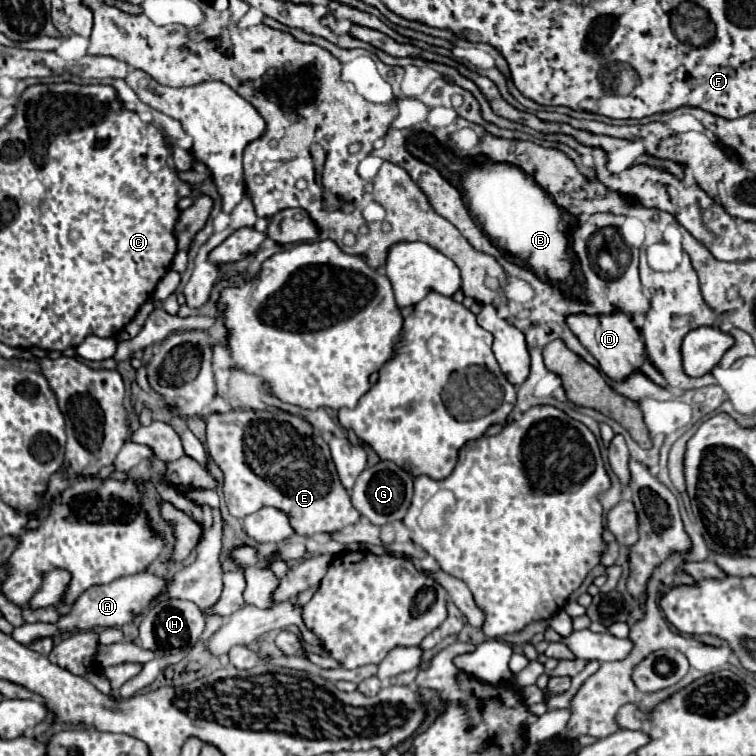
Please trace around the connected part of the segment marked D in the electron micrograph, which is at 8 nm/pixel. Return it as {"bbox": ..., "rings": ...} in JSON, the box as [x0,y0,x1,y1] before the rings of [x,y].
{"bbox":[567,312,649,382],"rings":[[[615,312],[611,316],[573,314],[567,318],[567,324],[573,330],[573,334],[581,340],[581,344],[595,356],[595,360],[599,362],[599,370],[615,382],[627,380],[631,374],[639,372],[641,366],[649,360],[645,354],[645,342],[641,340],[639,330],[631,322],[631,318],[623,312]]]}

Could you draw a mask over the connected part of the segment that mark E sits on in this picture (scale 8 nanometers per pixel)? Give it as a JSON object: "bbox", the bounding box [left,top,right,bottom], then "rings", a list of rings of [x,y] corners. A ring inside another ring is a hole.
{"bbox":[205,410,361,536],"rings":[[[229,410],[215,412],[207,418],[207,438],[205,446],[213,462],[223,472],[223,496],[227,508],[235,518],[245,518],[247,514],[257,512],[259,508],[271,506],[289,516],[289,524],[301,536],[313,534],[333,534],[343,530],[349,524],[355,524],[361,516],[353,508],[347,490],[337,478],[335,464],[329,454],[329,444],[315,436],[315,428],[305,416],[289,412],[269,412],[269,410]]]}

